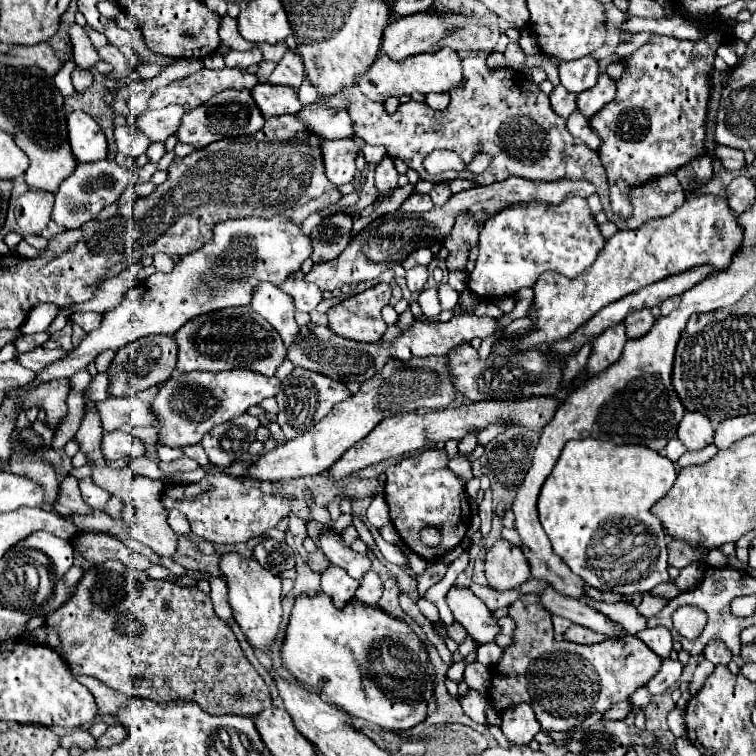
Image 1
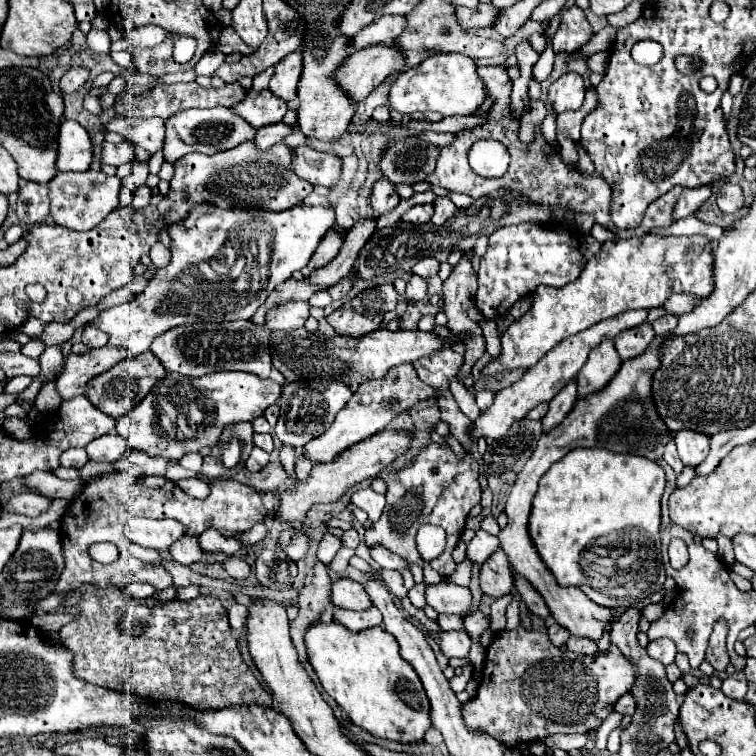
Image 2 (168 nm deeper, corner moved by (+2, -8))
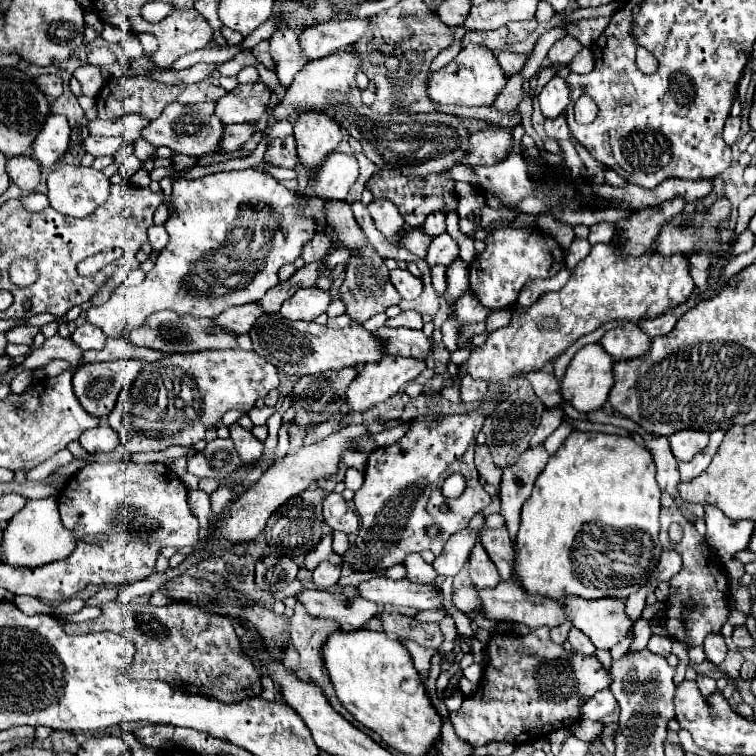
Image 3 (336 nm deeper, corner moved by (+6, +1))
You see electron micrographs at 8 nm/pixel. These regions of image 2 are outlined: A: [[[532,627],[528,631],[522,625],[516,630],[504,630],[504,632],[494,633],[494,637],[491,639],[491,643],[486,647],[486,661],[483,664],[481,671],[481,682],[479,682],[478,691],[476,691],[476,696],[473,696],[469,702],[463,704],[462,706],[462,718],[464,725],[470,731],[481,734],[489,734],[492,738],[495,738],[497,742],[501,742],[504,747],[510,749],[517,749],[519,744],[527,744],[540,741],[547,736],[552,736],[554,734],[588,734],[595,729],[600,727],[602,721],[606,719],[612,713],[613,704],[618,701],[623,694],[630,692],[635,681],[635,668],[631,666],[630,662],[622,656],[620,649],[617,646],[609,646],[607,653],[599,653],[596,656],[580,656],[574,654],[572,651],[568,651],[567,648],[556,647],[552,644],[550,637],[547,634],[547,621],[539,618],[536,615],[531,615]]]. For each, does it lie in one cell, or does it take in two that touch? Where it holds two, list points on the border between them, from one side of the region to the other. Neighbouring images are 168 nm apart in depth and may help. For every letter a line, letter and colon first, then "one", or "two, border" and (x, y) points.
A: one

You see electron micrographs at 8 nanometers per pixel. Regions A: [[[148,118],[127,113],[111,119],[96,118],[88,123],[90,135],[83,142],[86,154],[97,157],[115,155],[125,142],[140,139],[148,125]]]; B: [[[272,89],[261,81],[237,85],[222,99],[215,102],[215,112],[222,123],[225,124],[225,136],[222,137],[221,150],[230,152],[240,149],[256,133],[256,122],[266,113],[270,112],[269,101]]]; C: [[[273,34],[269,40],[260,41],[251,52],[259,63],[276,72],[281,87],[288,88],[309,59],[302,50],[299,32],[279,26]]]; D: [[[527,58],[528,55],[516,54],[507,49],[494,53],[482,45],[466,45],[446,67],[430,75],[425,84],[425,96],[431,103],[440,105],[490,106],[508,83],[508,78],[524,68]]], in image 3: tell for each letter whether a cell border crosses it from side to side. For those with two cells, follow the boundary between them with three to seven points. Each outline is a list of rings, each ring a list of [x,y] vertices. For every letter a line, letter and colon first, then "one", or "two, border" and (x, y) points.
A: two, border (90, 135), (119, 136), (124, 142)
B: two, border (255, 122), (245, 121), (225, 125)
C: two, border (269, 40), (268, 51), (275, 70)
D: two, border (495, 53), (494, 59), (496, 64), (509, 76)

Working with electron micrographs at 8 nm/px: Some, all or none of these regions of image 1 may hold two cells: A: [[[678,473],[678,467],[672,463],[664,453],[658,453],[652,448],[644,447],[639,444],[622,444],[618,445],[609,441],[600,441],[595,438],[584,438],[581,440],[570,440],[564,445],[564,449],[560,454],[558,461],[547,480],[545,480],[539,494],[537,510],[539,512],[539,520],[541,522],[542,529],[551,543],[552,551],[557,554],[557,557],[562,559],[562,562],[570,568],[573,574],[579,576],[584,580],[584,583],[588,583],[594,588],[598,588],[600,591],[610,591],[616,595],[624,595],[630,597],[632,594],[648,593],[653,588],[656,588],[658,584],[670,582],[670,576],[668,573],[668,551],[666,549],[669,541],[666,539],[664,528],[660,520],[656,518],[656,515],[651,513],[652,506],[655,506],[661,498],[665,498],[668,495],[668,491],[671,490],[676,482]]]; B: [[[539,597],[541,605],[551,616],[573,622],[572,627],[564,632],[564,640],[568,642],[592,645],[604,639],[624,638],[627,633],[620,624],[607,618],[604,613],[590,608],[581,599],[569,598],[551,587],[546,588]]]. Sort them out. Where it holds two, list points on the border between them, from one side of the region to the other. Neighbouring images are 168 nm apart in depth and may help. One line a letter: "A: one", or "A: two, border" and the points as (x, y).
A: one
B: two, border (573, 625), (577, 624), (588, 627), (597, 631), (605, 638)

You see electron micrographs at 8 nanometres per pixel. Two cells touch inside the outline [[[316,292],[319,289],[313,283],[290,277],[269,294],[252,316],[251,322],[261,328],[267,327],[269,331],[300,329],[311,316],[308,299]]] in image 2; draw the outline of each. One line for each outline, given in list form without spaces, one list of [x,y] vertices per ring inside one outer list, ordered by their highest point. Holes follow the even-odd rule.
[[[290,277],[289,280],[281,282],[269,297],[266,298],[264,304],[256,310],[256,313],[251,318],[251,322],[260,326],[261,328],[266,327],[266,315],[270,309],[276,306],[281,306],[285,302],[295,301],[308,301],[316,292],[319,292],[318,287],[314,286],[313,283],[306,281],[306,279],[296,281]]]
[[[308,301],[285,302],[270,309],[266,315],[266,327],[269,331],[297,330],[304,327],[310,317],[311,305]]]

